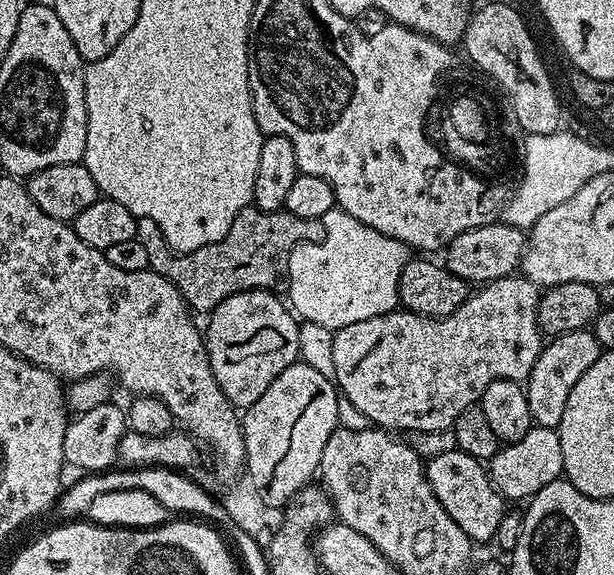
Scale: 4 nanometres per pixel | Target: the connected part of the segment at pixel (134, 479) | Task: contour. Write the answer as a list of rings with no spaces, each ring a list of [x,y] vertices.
[[[114,467],[112,470],[95,472],[82,475],[82,480],[77,480],[73,485],[66,487],[55,501],[55,512],[65,516],[61,518],[77,518],[80,514],[88,513],[91,502],[100,495],[109,494],[111,491],[141,490],[151,494],[156,501],[161,502],[169,514],[188,514],[193,518],[204,518],[209,522],[226,519],[225,508],[221,502],[213,501],[199,485],[193,480],[188,480],[188,475],[182,474],[176,468],[126,468]]]

